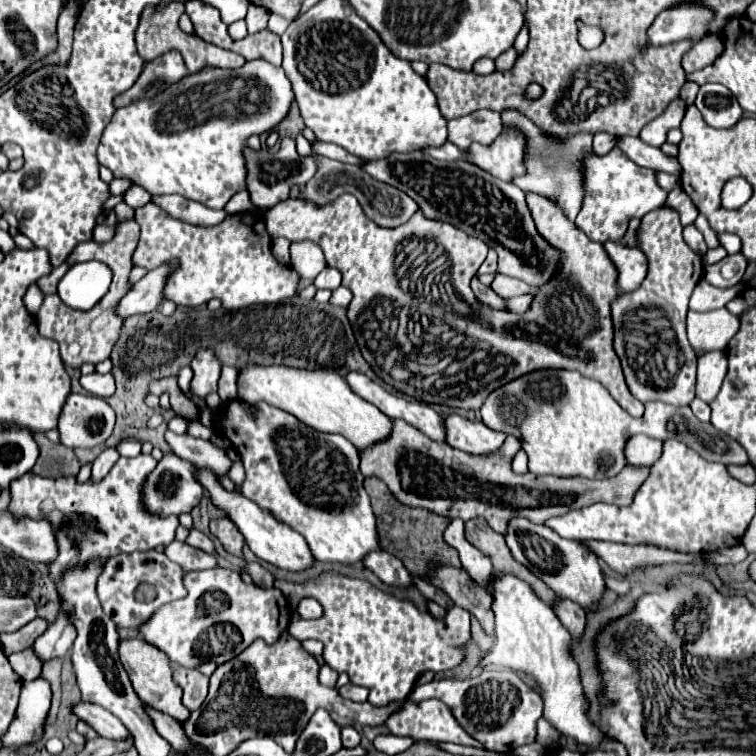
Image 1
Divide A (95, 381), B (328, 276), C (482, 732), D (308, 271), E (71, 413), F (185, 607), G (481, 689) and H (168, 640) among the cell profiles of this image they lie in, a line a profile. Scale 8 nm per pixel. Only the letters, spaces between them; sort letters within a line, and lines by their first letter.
A
B
C G
D
E
F H

